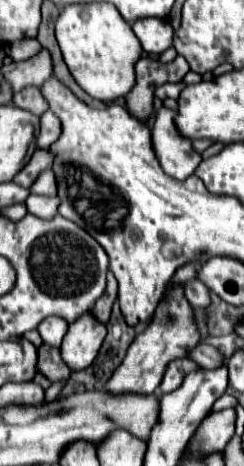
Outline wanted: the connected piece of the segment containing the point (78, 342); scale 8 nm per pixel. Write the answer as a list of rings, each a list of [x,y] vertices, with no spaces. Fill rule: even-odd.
[[[82,314],[78,322],[72,322],[60,346],[60,354],[64,362],[70,366],[70,370],[88,368],[94,362],[104,342],[104,336],[106,326],[98,322],[92,314]]]

